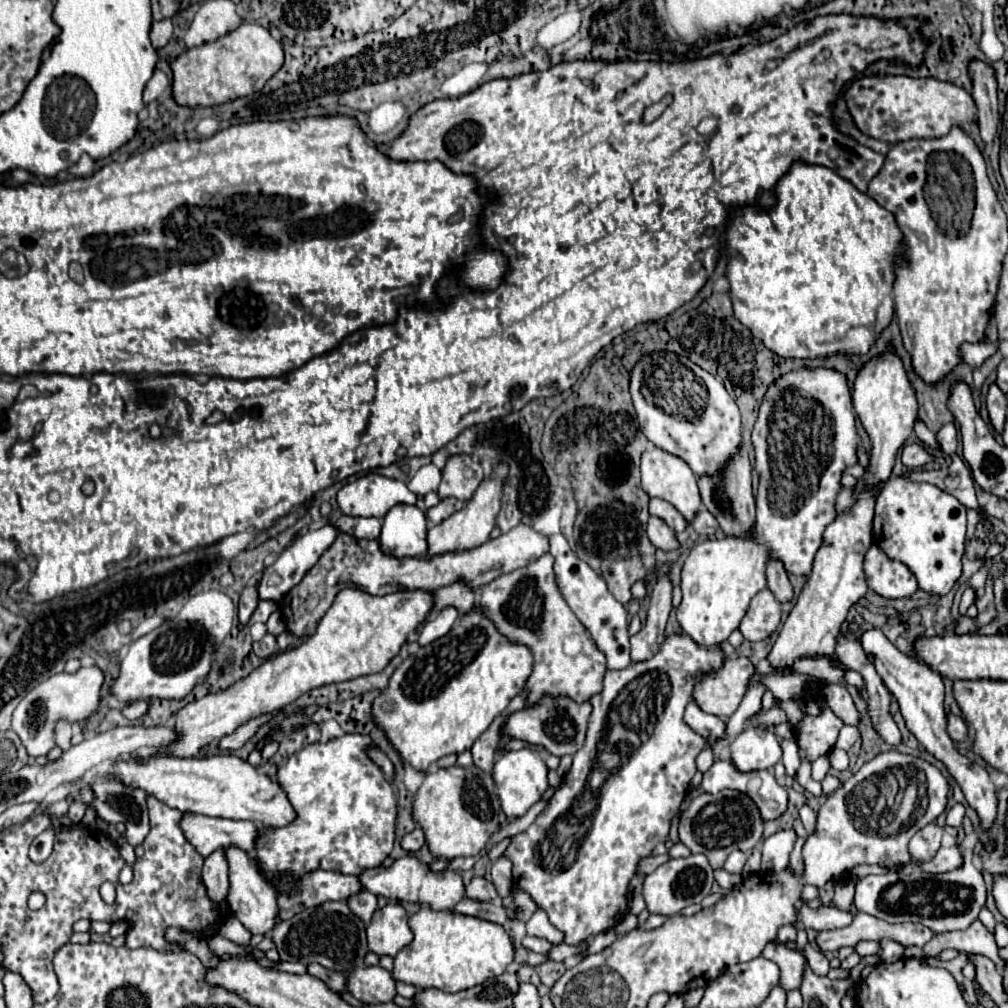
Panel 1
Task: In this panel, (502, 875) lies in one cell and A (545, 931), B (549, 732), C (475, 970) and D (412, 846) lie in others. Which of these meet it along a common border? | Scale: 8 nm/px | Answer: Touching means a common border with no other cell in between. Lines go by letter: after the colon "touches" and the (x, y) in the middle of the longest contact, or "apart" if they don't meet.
A: apart
B: apart
C: apart
D: apart

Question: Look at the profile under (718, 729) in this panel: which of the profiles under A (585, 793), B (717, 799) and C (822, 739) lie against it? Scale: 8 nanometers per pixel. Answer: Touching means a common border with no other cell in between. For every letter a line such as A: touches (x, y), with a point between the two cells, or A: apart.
A: touches (690, 726)
B: apart
C: apart

